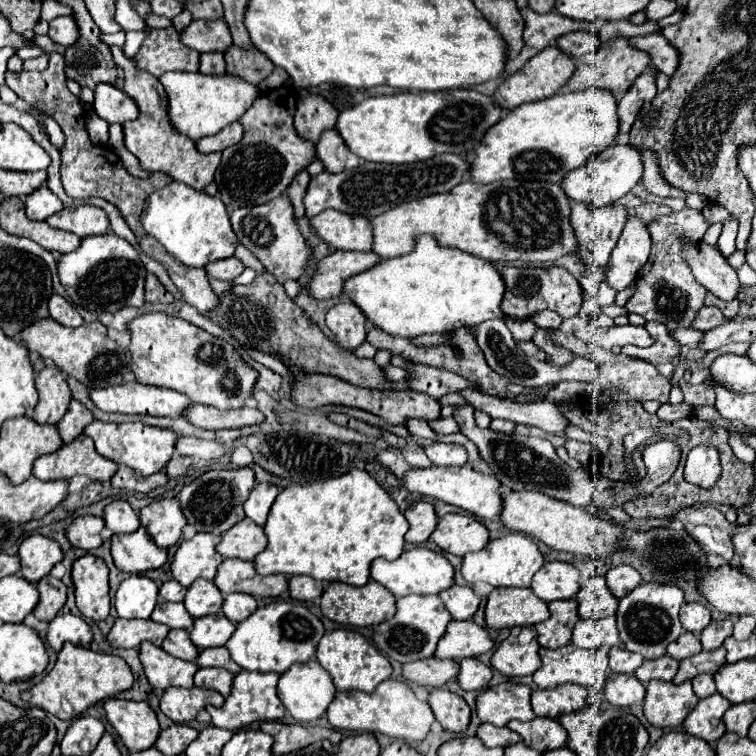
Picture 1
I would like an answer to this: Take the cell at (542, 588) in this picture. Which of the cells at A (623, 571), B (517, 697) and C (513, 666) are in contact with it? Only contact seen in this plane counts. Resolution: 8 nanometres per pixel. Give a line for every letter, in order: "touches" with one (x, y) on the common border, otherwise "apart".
A: apart
B: apart
C: apart

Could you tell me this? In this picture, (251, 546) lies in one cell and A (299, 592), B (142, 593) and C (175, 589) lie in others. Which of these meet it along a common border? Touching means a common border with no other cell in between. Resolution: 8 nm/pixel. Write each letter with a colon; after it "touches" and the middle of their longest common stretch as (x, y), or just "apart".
A: apart
B: apart
C: apart

